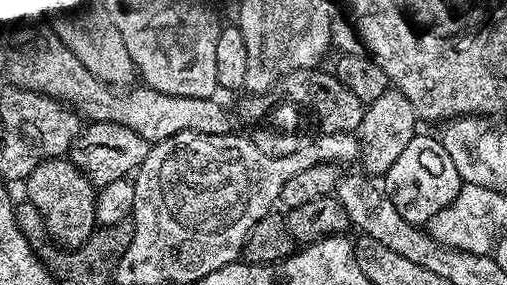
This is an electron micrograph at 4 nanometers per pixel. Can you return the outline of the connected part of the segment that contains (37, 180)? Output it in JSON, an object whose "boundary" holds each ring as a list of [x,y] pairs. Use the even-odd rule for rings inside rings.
{"boundary":[[[59,158],[56,160],[43,160],[32,174],[26,177],[24,181],[26,193],[25,199],[40,210],[40,218],[44,218],[44,226],[48,228],[48,234],[53,238],[54,243],[60,248],[83,248],[90,241],[90,236],[96,231],[98,219],[96,218],[96,198],[98,193],[96,185],[83,174],[80,169],[68,158]]]}

